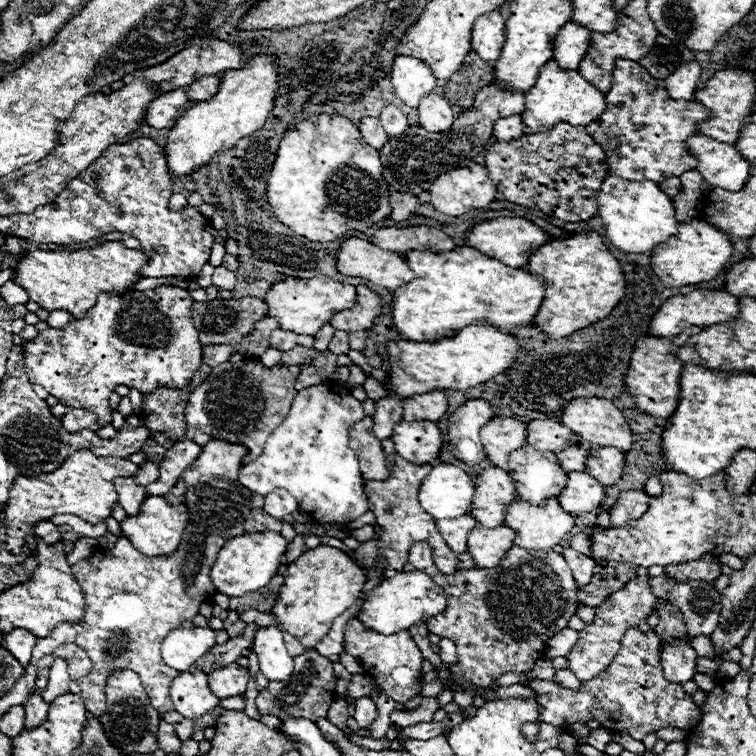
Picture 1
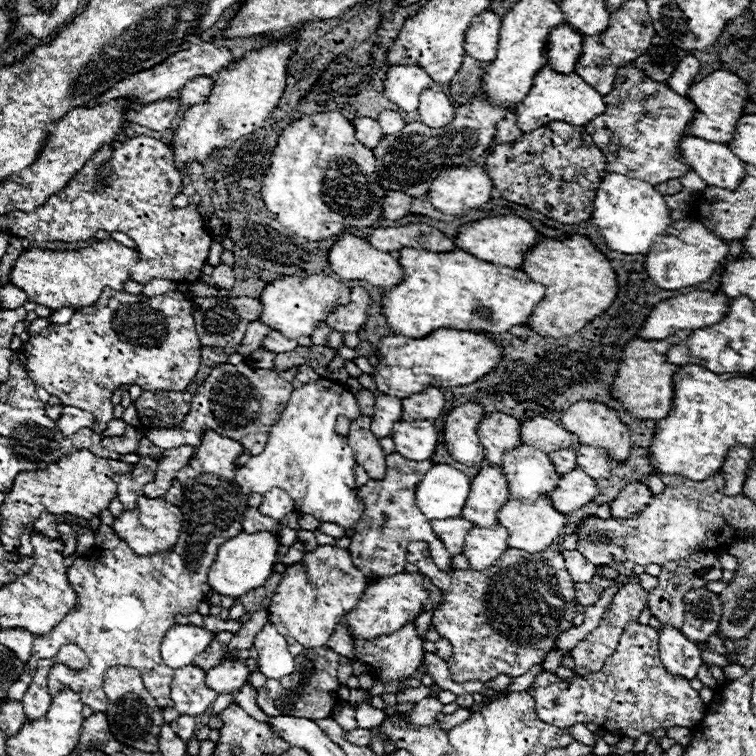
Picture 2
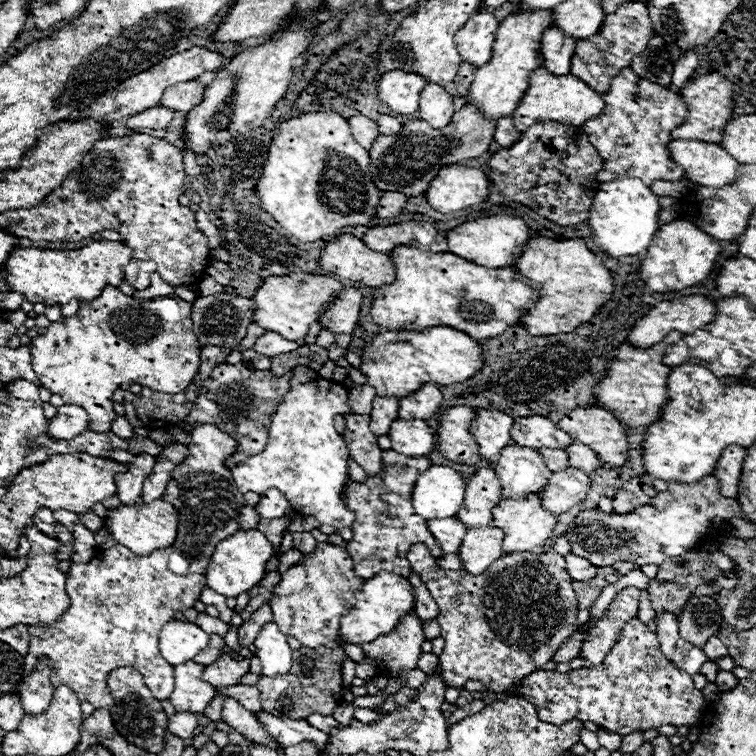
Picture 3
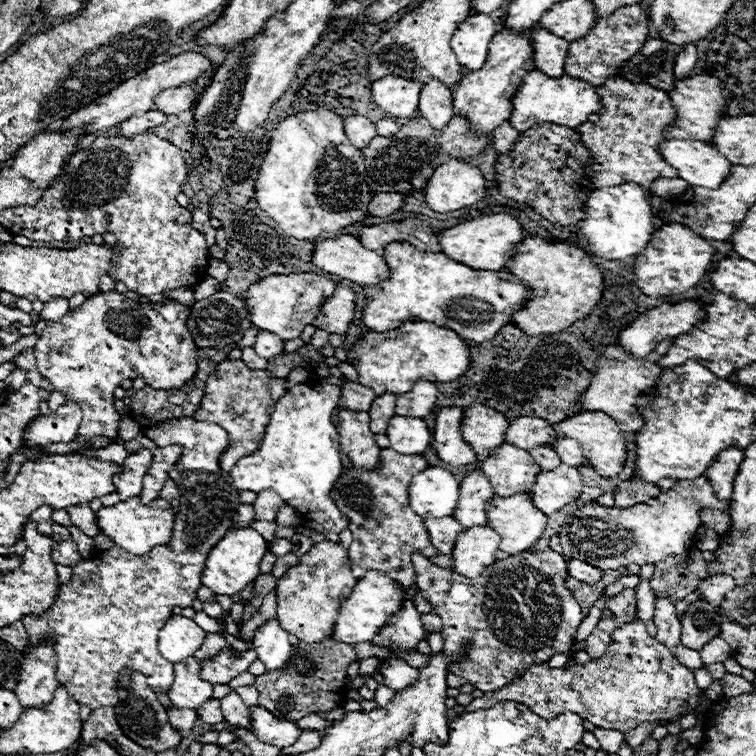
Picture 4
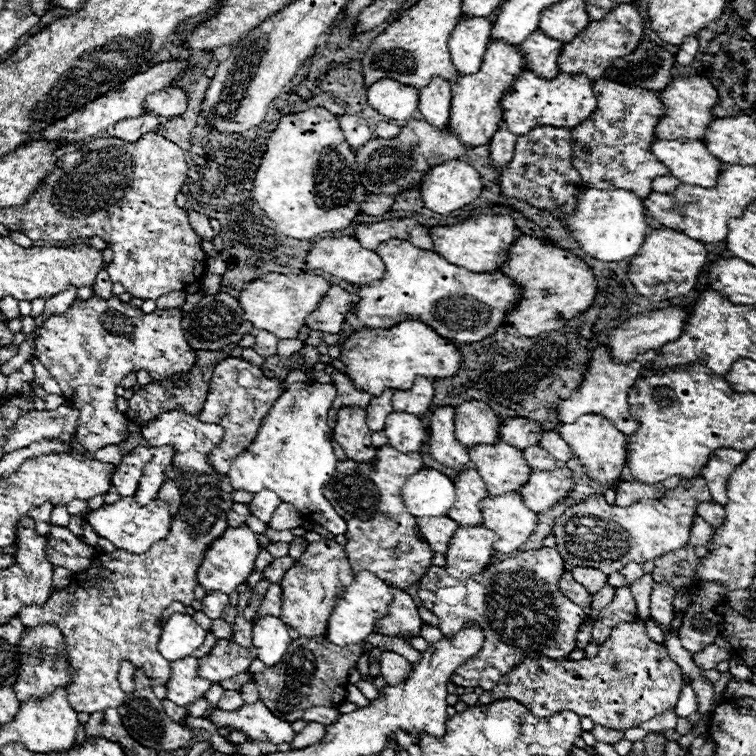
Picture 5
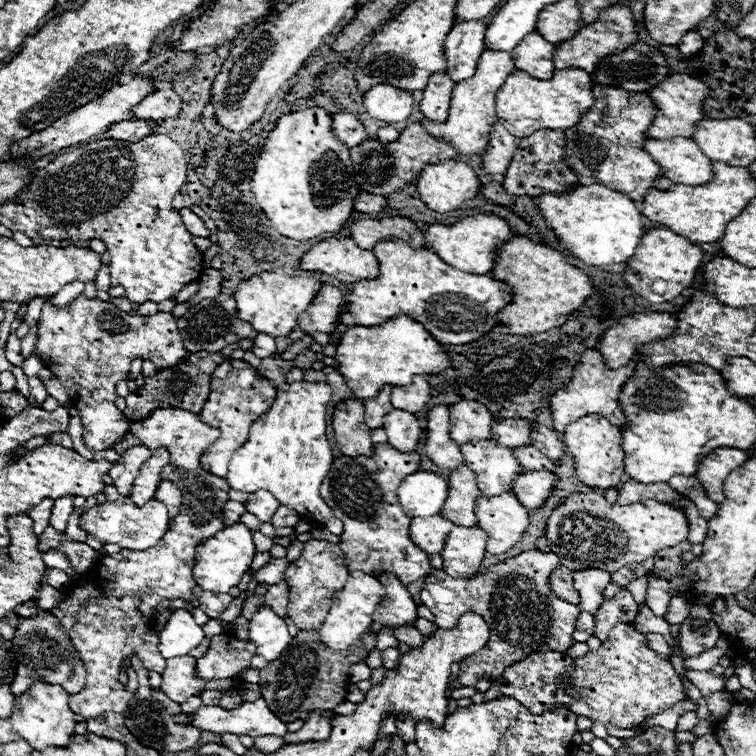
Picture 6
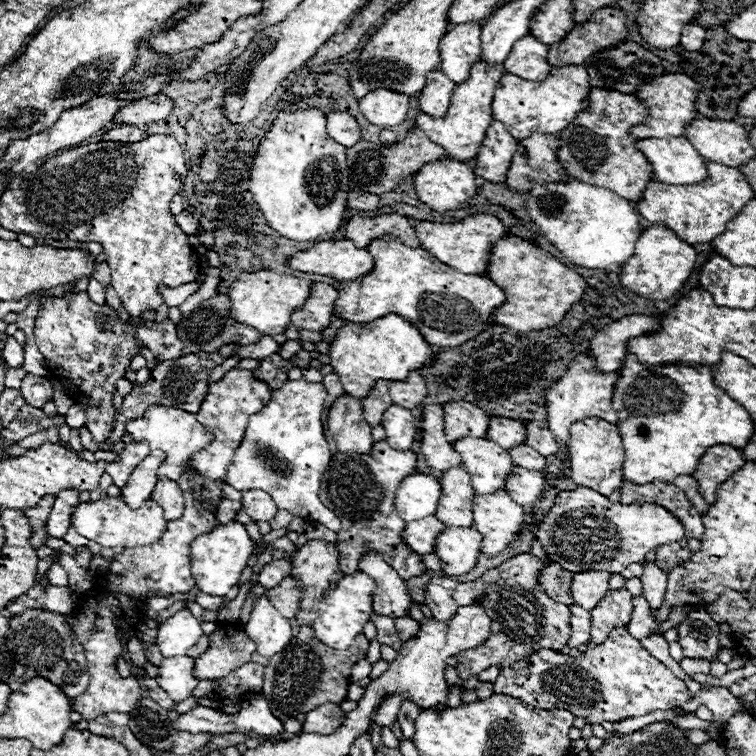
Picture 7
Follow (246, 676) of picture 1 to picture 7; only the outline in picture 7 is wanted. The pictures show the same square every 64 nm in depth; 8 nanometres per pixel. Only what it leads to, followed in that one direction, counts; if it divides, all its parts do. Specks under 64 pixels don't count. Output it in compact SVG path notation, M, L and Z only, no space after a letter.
M220 624L220 628L210 634L210 648L198 656L194 666L194 676L198 680L218 680L250 662L256 652L256 644L246 636L246 632L236 630L232 624Z

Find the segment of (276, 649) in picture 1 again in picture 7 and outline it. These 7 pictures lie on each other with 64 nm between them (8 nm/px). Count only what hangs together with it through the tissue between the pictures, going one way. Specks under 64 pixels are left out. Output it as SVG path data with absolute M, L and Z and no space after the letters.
M260 596L252 608L252 616L246 624L246 634L256 642L258 654L272 658L282 652L292 640L292 630L288 618L284 618L266 596Z

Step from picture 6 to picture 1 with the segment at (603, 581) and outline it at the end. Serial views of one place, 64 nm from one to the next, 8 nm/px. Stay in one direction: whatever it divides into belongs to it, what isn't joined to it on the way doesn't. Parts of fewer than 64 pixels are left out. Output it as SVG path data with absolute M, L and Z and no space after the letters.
M564 548L562 554L564 554L564 558L566 558L566 562L568 562L570 570L572 570L572 576L576 580L576 584L586 586L590 582L592 574L594 574L596 562L592 558L588 558L588 556L572 550L572 548Z

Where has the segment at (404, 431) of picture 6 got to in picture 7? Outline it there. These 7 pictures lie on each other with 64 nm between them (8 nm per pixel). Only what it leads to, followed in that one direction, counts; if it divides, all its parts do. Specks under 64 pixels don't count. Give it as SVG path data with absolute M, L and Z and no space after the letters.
M390 406L384 412L382 418L382 426L386 430L386 442L396 448L396 450L410 450L416 436L418 436L418 428L414 422L414 416L410 410L402 408L402 406Z

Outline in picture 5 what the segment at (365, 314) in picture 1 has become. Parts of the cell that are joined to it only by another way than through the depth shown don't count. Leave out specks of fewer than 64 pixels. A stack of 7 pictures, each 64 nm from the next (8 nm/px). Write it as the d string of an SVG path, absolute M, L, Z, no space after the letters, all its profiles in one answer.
M334 284L330 288L330 296L326 296L322 304L318 304L318 308L314 310L314 316L306 320L306 326L312 330L326 332L326 334L340 334L342 324L346 322L346 316L350 312L352 312L350 294L344 288Z

